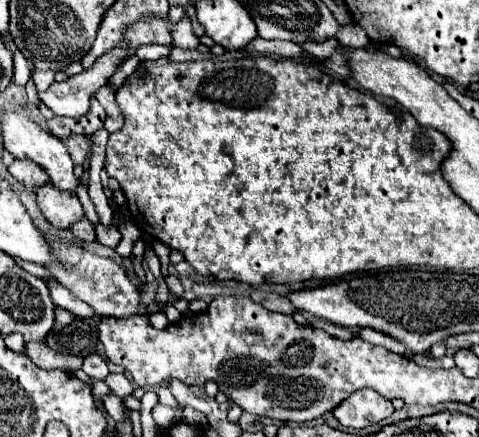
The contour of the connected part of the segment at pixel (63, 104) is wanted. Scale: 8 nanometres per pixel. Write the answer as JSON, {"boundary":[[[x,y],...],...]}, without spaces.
{"boundary":[[[111,49],[97,63],[79,75],[69,77],[65,83],[53,83],[47,91],[39,91],[37,97],[55,113],[63,117],[81,117],[89,111],[89,99],[95,91],[109,81],[119,63],[127,57],[127,49]]]}

